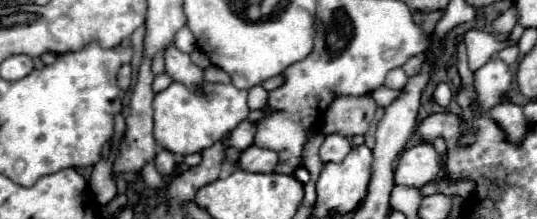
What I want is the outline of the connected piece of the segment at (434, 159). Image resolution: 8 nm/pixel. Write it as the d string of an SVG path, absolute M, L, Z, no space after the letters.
M421 142L401 154L395 170L395 184L423 188L439 174L441 168L445 168L445 162L447 156L439 154L433 142Z

